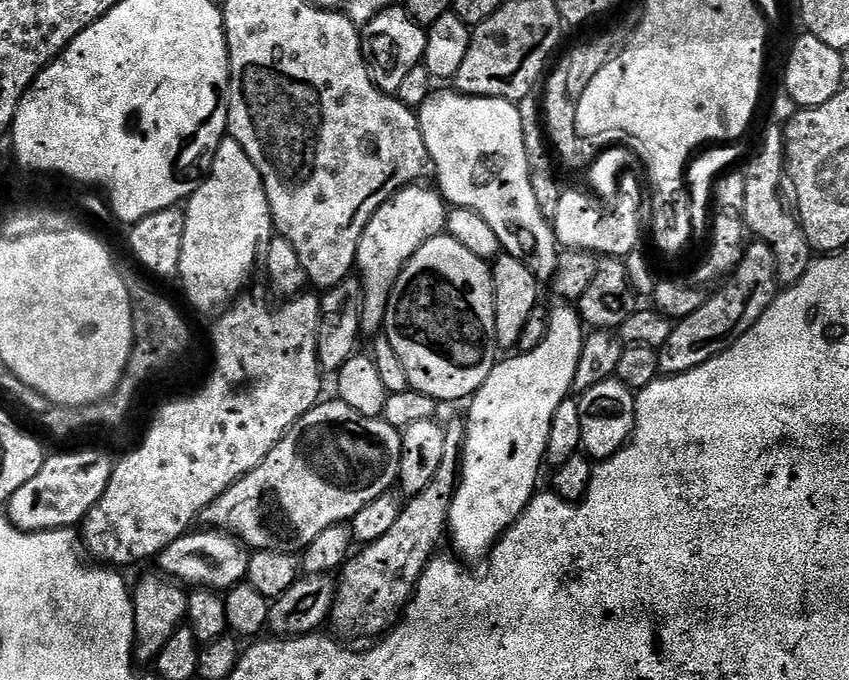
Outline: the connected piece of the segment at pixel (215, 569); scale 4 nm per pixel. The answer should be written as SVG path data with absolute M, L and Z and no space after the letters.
M189 531L187 536L170 542L170 546L162 549L158 557L159 571L169 578L175 578L181 585L211 588L221 594L227 593L236 584L245 583L248 579L249 549L219 531L196 531Z

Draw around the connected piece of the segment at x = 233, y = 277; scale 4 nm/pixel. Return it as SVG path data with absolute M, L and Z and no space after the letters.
M226 138L220 143L210 171L205 175L204 182L198 191L188 197L183 214L184 233L182 234L179 283L184 283L184 292L194 307L201 308L204 312L212 312L220 307L223 309L231 305L247 289L244 287L252 276L252 267L259 260L261 263L274 235L272 215L266 198L266 190L262 186L262 178L254 162L246 158L246 150L242 150L242 146L238 146L236 140Z

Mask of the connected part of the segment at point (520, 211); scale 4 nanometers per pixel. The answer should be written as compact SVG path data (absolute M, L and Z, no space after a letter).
M436 90L419 108L418 115L428 159L434 172L436 168L440 195L452 208L469 208L482 214L498 234L500 247L507 255L530 266L541 281L551 281L561 249L550 221L538 210L534 199L519 107L511 100Z

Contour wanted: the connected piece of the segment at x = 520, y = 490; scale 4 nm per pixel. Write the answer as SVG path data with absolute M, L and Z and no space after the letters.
M572 306L551 309L548 312L548 336L534 350L512 354L509 360L501 359L496 368L482 382L482 386L471 397L468 408L468 433L464 436L464 469L458 472L456 495L447 531L456 547L455 555L468 560L483 561L496 547L500 538L515 524L532 497L537 495L536 483L540 480L540 467L545 467L548 455L550 426L554 414L562 402L569 399L574 382L574 370L578 370L578 358L586 335L586 325L579 311Z

